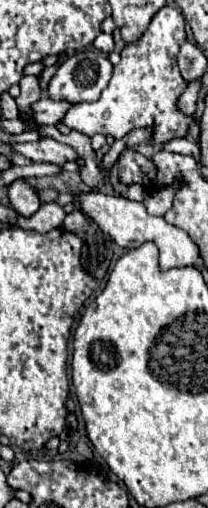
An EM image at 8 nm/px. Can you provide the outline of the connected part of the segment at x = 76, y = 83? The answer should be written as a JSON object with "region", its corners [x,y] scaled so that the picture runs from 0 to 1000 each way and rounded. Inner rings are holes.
{"region":[[[404,96],[327,112],[231,167],[240,195],[308,195],[394,203],[471,195],[481,179],[519,171],[538,152],[538,124],[519,104],[471,96]]]}

